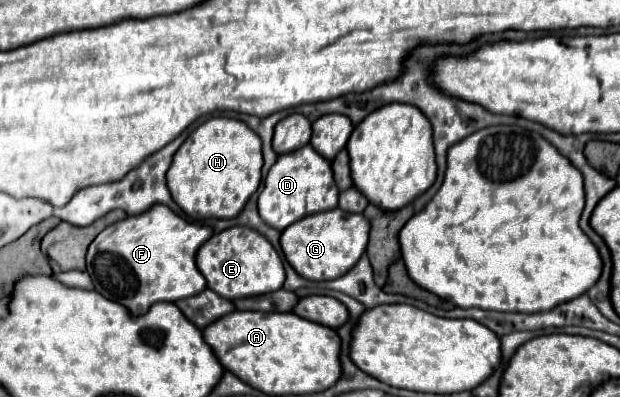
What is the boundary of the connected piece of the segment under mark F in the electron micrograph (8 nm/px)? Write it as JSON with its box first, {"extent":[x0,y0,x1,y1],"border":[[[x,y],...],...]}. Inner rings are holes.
{"extent":[87,205,211,315],"border":[[[153,205],[147,213],[141,213],[139,217],[127,217],[105,227],[93,239],[87,251],[87,273],[93,279],[95,291],[99,291],[103,297],[111,301],[125,305],[133,315],[143,315],[153,303],[177,301],[191,295],[199,295],[207,287],[205,277],[199,273],[195,265],[195,253],[211,235],[211,227],[189,223],[165,205]]]}

